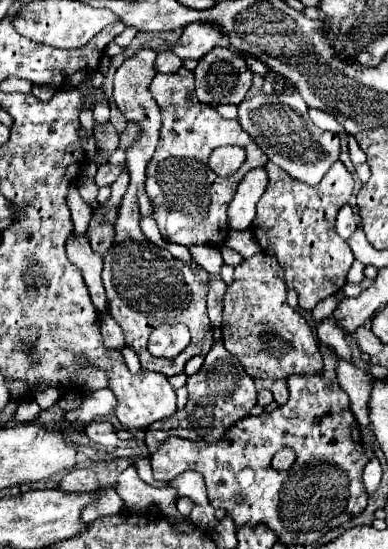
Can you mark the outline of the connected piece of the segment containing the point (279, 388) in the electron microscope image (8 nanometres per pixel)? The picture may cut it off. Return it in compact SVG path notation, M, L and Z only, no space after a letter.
M275 380L275 384L273 384L273 396L275 396L275 402L279 406L287 402L289 392L287 392L287 386L285 386L285 380Z

